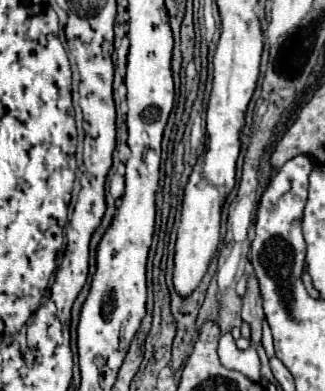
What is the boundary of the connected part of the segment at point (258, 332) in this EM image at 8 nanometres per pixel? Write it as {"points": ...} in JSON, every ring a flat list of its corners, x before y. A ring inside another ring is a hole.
{"points":[[252,275,248,283,248,291,244,295,244,307,242,307,242,321,246,321,252,329,252,343,258,343,262,337,262,321,264,321,264,309,262,309,262,295,258,279]]}

